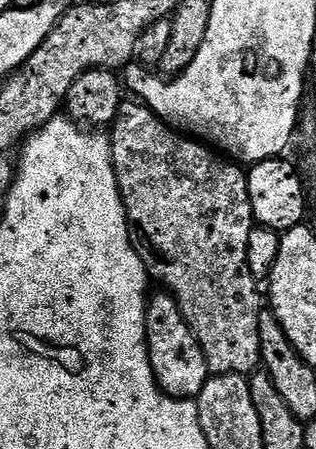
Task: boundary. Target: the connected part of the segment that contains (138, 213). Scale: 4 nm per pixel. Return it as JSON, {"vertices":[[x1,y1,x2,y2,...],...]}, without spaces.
{"vertices":[[122,102,120,118,111,127,111,142,117,188,129,218,133,248,145,262,148,274,152,278,154,275,165,286,162,288,177,300,185,324,203,349,210,376,252,376,261,367,259,317,263,299,257,296,259,283,251,277,247,265,247,237,251,227,241,220,241,214,247,211,246,172,204,142,178,133,140,102,132,102]]}

